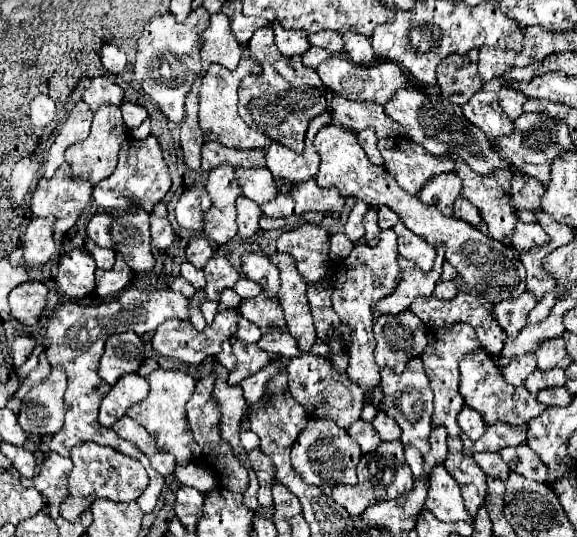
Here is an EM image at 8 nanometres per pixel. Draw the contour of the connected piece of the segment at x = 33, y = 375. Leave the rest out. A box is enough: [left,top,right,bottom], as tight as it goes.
[16,352,50,398]

